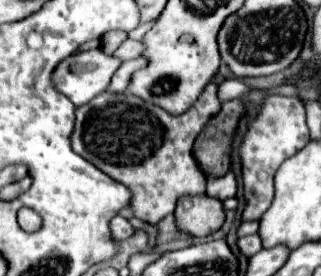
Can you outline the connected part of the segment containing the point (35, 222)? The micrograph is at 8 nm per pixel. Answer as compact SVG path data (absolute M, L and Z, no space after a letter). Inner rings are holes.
M22 208L17 215L20 227L29 233L40 229L42 220L41 217L32 209Z

